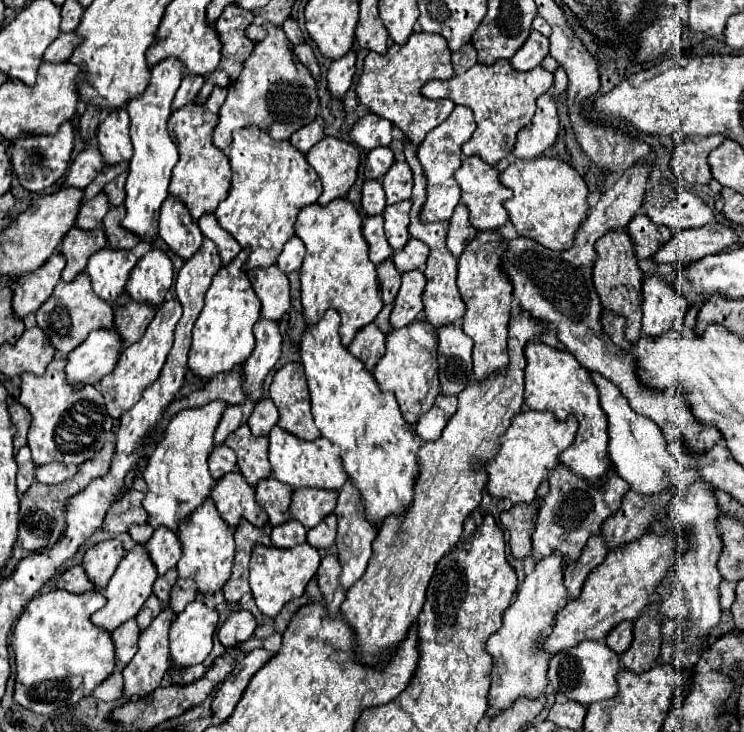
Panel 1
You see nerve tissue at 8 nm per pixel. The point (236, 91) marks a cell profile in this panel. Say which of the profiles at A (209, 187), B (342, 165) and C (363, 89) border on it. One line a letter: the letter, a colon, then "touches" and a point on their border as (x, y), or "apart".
A: touches (217, 124)
B: touches (314, 144)
C: apart

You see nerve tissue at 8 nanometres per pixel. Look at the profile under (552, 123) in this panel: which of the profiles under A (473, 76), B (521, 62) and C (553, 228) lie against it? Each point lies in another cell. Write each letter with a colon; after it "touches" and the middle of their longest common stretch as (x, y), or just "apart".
A: touches (527, 123)
B: apart
C: touches (526, 159)

